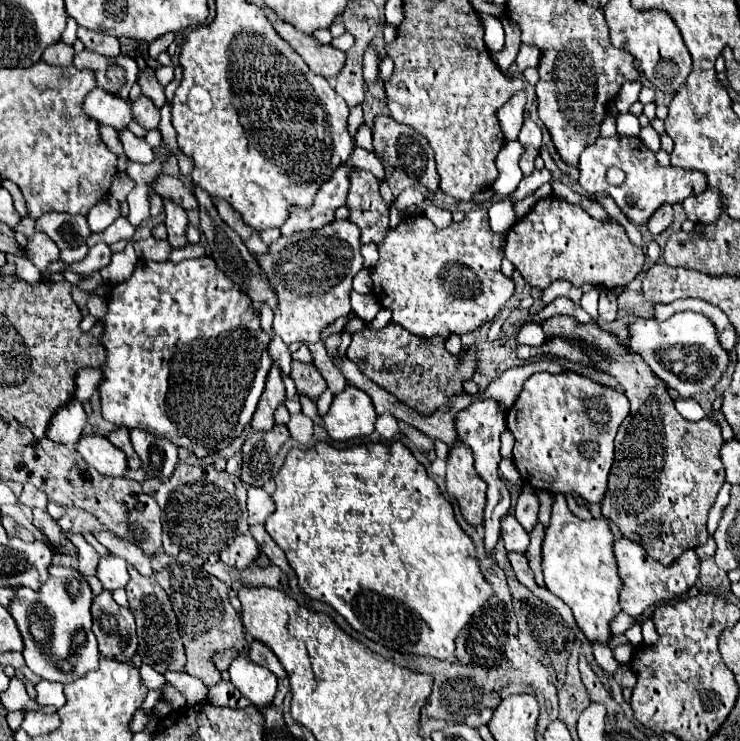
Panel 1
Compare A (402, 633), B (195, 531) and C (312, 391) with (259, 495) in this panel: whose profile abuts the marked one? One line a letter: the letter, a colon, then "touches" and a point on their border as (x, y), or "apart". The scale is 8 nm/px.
A: touches (273, 510)
B: touches (246, 506)
C: apart

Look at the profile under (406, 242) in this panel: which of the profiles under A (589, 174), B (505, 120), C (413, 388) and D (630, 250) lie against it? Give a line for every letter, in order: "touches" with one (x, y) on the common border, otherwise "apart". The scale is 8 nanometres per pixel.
A: apart
B: apart
C: touches (417, 334)
D: touches (504, 247)

